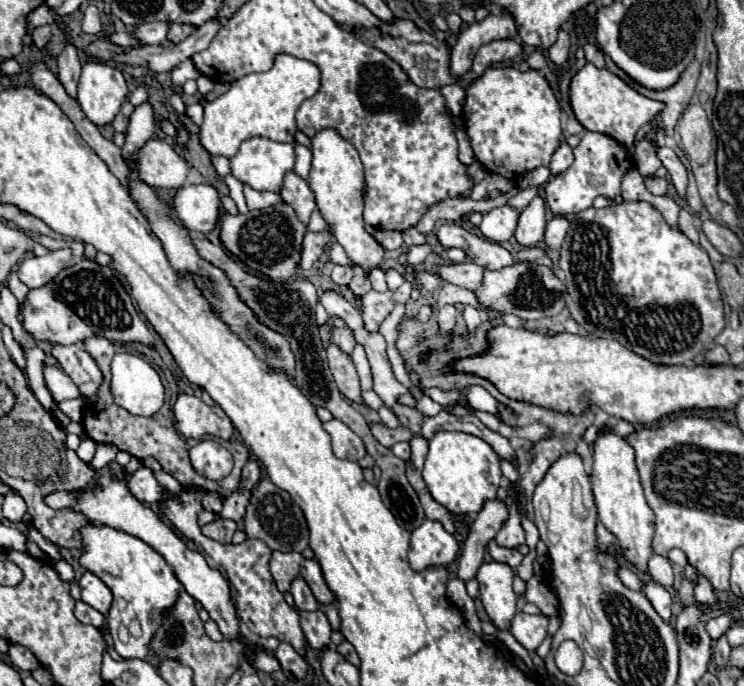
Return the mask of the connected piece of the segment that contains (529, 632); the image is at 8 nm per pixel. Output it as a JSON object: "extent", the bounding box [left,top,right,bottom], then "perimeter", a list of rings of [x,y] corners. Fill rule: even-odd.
{"extent":[509,612,549,652],"perimeter":[[[517,612],[509,632],[529,650],[535,652],[535,648],[541,644],[541,640],[547,636],[547,624],[549,618],[543,614],[525,614]]]}

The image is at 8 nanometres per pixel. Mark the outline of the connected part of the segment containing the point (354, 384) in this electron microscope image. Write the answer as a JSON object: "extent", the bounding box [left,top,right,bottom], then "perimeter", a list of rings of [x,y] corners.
{"extent":[327,342,363,402],"perimeter":[[[331,342],[327,348],[327,360],[329,360],[329,370],[335,378],[335,384],[341,390],[341,394],[345,394],[353,402],[363,402],[359,378],[357,378],[355,366],[353,366],[349,354],[345,354],[337,344]]]}

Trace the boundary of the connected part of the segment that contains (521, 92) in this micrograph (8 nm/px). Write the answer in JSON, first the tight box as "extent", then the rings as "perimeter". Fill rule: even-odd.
{"extent":[463,68,561,180],"perimeter":[[[487,68],[485,74],[467,88],[467,104],[463,108],[463,122],[471,138],[475,158],[491,172],[501,174],[507,180],[539,168],[549,166],[553,152],[561,142],[561,108],[559,102],[539,70],[517,70],[517,68]]]}

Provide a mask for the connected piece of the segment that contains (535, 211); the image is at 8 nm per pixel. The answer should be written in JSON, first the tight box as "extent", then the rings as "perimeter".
{"extent":[515,196,545,246],"perimeter":[[[535,196],[525,210],[519,214],[519,224],[515,230],[515,238],[523,246],[533,246],[543,240],[545,234],[545,200]]]}

